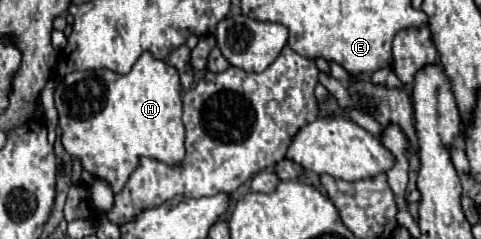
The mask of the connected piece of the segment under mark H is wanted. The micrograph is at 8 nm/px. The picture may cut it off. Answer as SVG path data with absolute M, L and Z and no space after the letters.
M144 52L138 62L134 64L134 68L128 72L128 74L116 74L112 70L76 70L72 74L68 74L54 90L54 104L56 104L56 110L58 110L58 126L62 128L62 144L66 148L66 152L70 156L76 156L82 164L82 168L86 172L90 172L92 176L104 180L106 184L112 186L112 192L114 194L120 194L130 178L130 174L138 168L138 162L140 162L140 156L148 156L152 160L158 160L158 162L164 162L166 166L178 166L182 160L184 160L184 154L186 154L186 146L184 146L184 140L186 140L186 130L184 130L184 124L182 124L182 100L180 100L180 78L176 74L176 68L168 66L166 62L162 60L156 60L152 58L148 52Z

